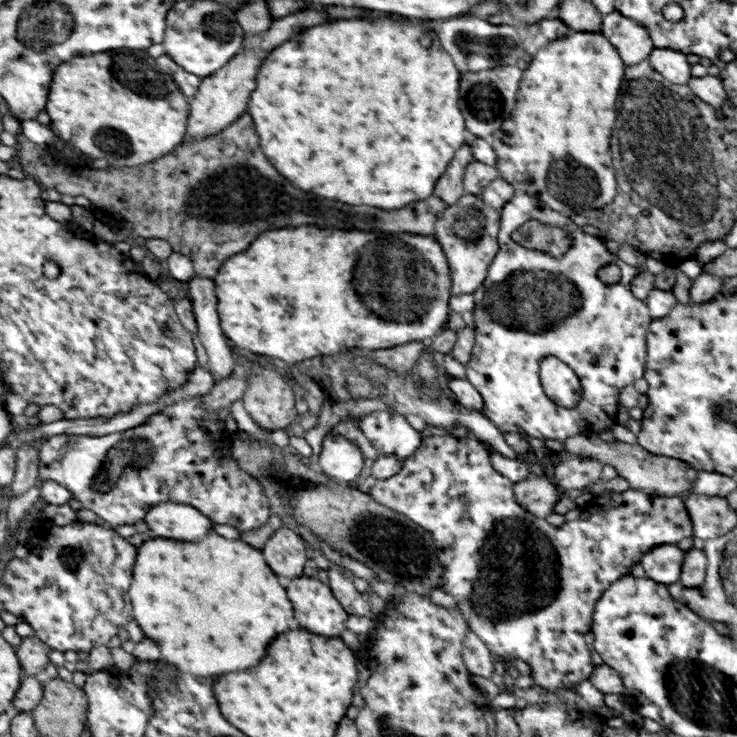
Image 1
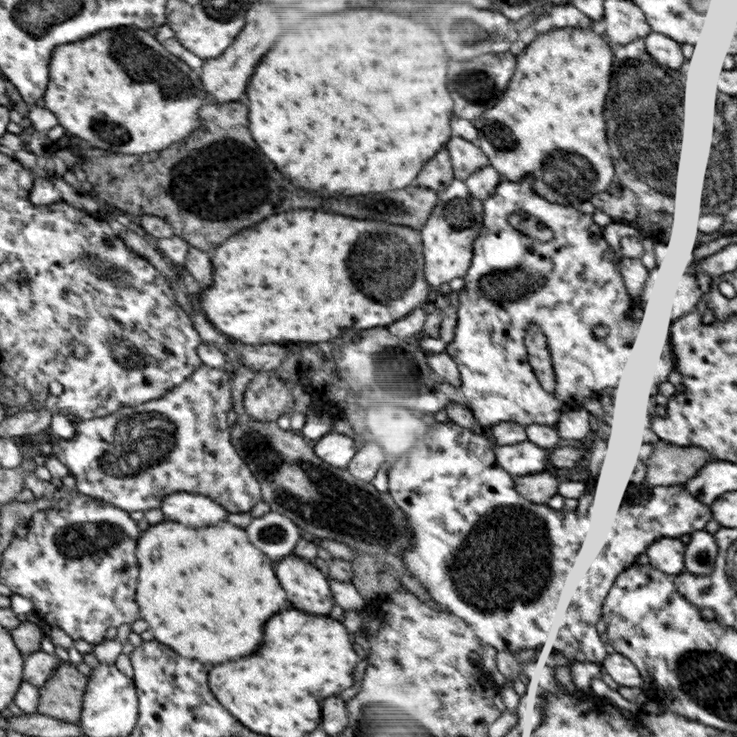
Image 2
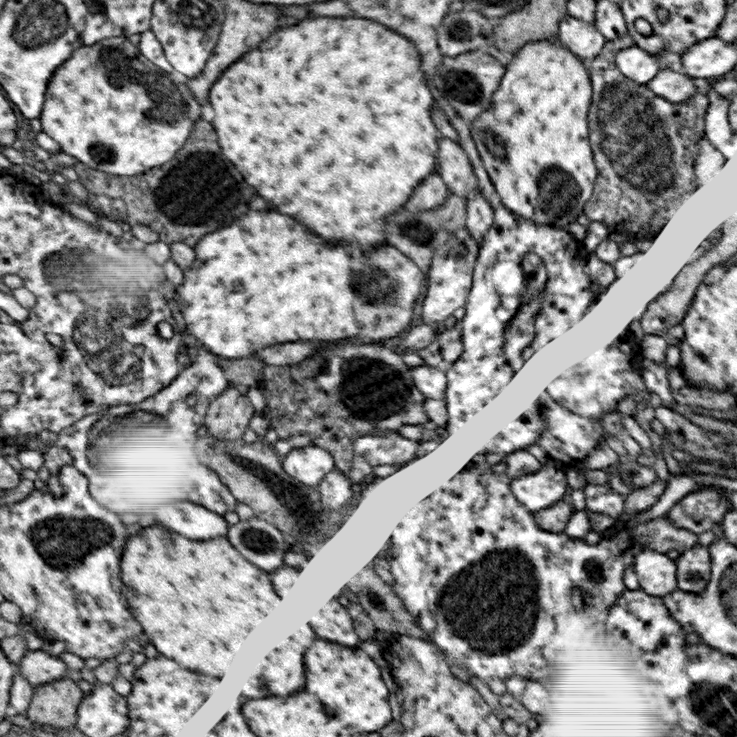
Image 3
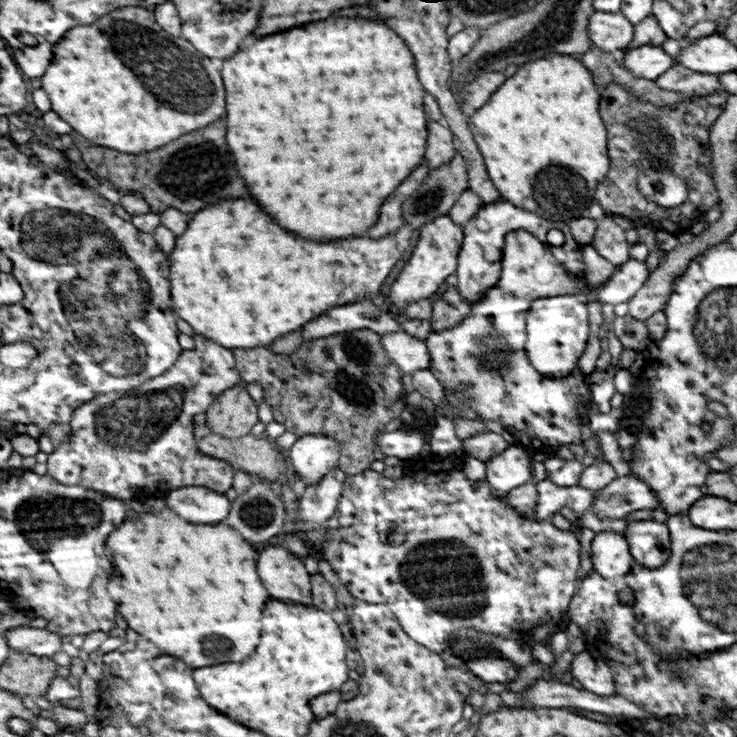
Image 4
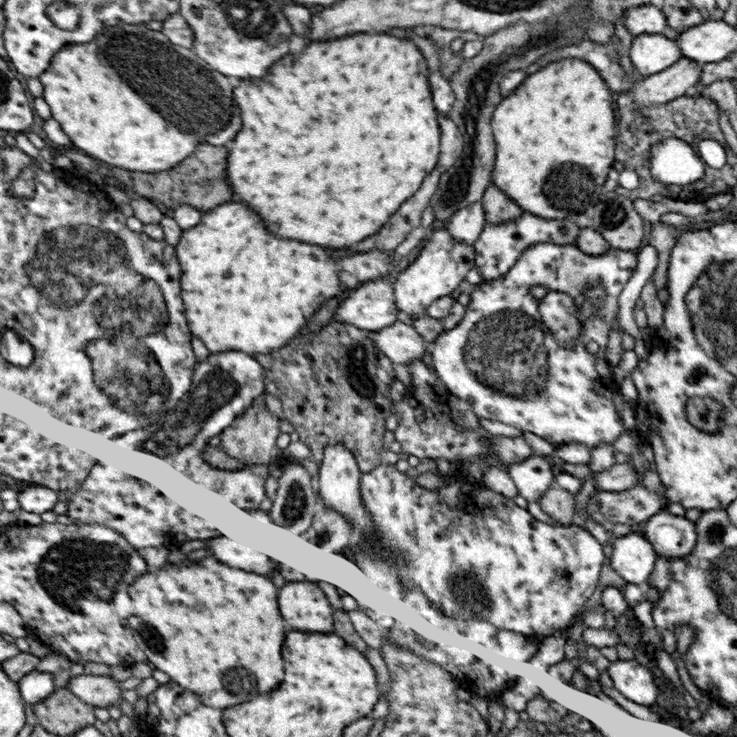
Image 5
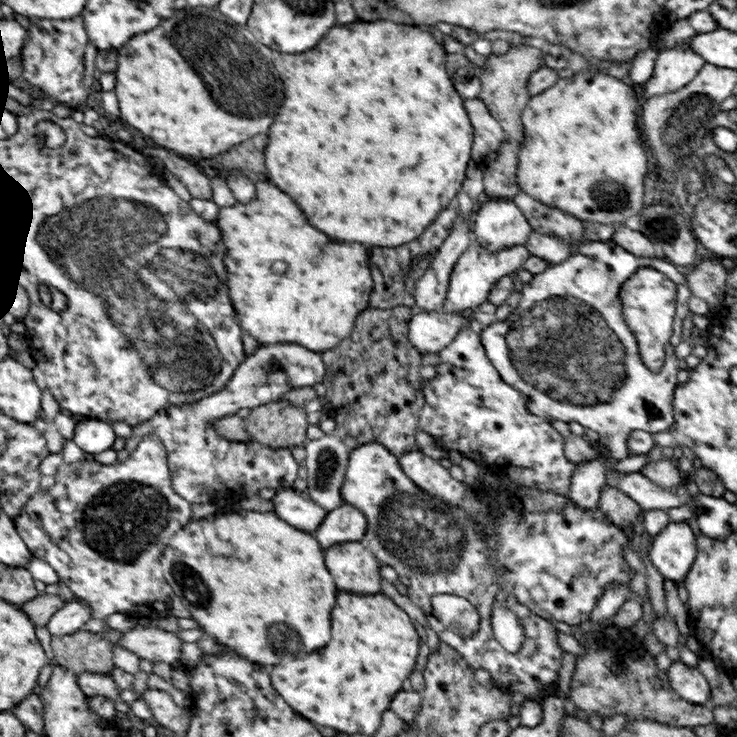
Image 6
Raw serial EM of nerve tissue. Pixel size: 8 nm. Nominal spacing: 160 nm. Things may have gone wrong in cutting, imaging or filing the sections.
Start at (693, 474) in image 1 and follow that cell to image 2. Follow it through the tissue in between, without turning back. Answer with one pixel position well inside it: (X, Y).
(668, 465)

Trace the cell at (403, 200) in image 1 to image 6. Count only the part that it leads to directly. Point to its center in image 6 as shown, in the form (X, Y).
(375, 136)

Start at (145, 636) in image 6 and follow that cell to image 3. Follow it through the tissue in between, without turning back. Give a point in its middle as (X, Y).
(39, 668)

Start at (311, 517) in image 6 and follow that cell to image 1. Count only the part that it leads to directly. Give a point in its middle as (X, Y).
(173, 521)

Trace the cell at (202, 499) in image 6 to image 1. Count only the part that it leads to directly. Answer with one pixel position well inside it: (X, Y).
(182, 455)

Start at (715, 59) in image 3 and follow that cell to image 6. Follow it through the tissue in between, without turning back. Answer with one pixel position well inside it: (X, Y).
(724, 48)

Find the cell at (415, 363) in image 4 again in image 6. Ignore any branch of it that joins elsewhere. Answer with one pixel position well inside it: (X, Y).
(429, 332)

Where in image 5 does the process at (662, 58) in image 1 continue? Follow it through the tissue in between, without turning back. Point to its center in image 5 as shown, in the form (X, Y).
(649, 55)

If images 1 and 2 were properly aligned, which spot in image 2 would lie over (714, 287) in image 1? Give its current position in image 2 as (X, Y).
(733, 280)

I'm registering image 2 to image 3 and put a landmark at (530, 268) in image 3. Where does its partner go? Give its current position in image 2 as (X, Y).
(532, 245)

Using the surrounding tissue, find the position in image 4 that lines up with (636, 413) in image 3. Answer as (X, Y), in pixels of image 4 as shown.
(605, 392)

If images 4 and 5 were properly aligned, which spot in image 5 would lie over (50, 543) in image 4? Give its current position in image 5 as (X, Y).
(76, 590)

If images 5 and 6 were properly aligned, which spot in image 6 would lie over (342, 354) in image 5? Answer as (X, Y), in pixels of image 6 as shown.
(396, 348)

